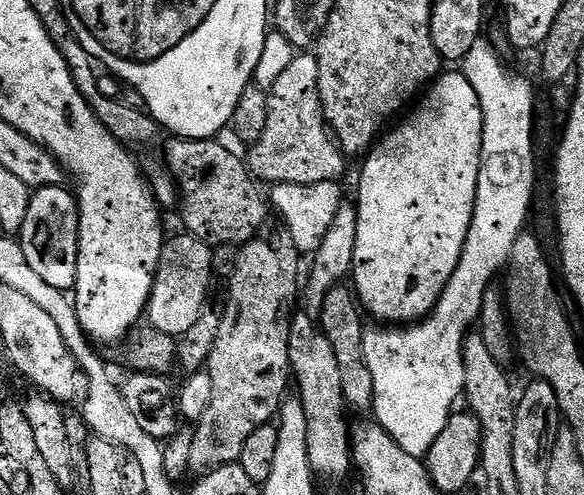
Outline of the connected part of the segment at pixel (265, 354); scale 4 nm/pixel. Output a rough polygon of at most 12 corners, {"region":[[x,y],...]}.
{"region":[[302,253],[234,258],[196,472],[239,463],[290,390]]}

